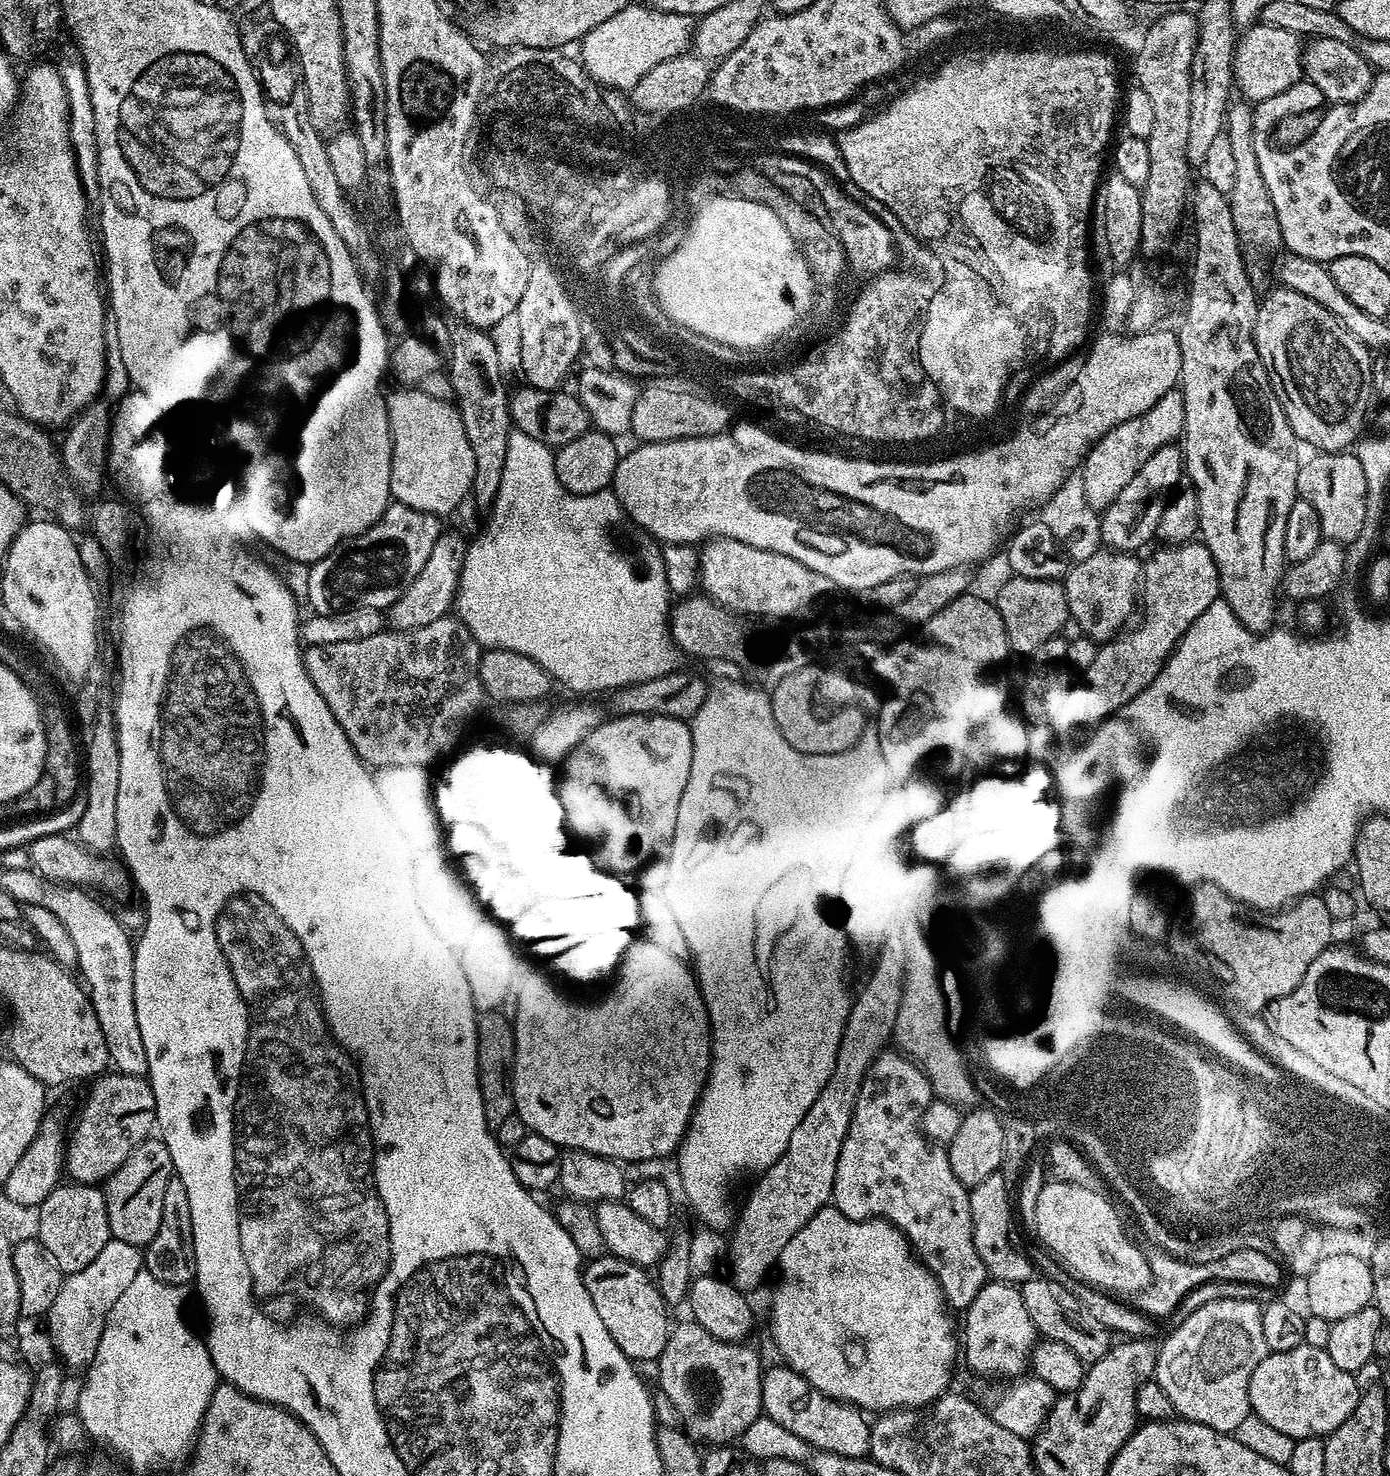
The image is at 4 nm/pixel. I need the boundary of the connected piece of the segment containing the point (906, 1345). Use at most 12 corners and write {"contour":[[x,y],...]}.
{"contour":[[883,1218],[786,1242],[781,1361],[868,1414],[949,1391],[958,1324]]}

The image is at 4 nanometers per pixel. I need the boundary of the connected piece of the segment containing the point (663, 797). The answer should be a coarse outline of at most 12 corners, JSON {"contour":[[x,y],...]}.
{"contour":[[616,716],[563,761],[560,805],[597,869],[672,847],[692,730]]}

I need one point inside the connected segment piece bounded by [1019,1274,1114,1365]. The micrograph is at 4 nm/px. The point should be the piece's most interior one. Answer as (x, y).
(1058, 1315)

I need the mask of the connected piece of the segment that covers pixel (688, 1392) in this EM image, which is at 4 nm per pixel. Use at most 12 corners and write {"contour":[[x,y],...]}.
{"contour":[[701,1324],[656,1362],[692,1440],[733,1443],[763,1413],[747,1343]]}

